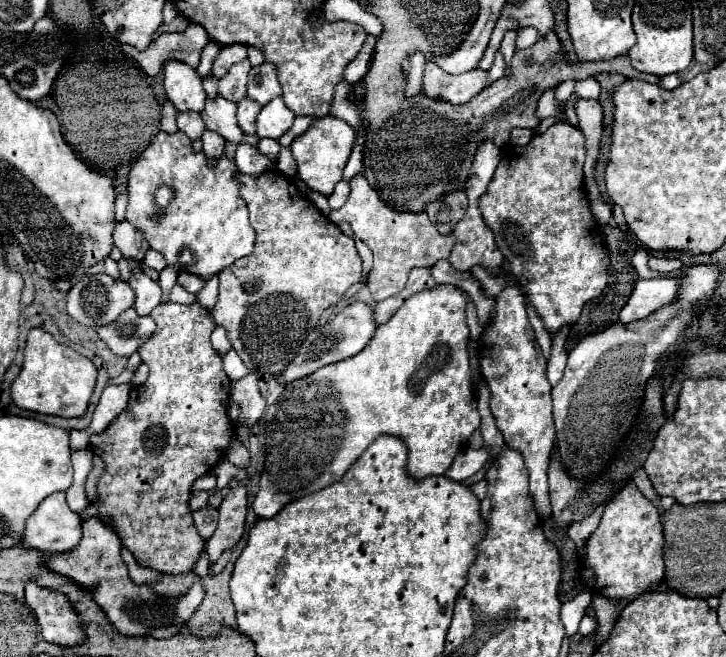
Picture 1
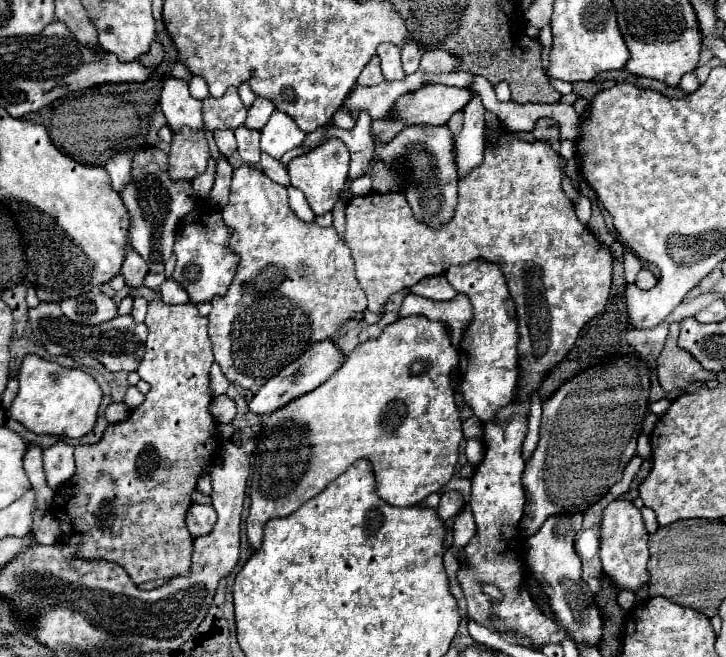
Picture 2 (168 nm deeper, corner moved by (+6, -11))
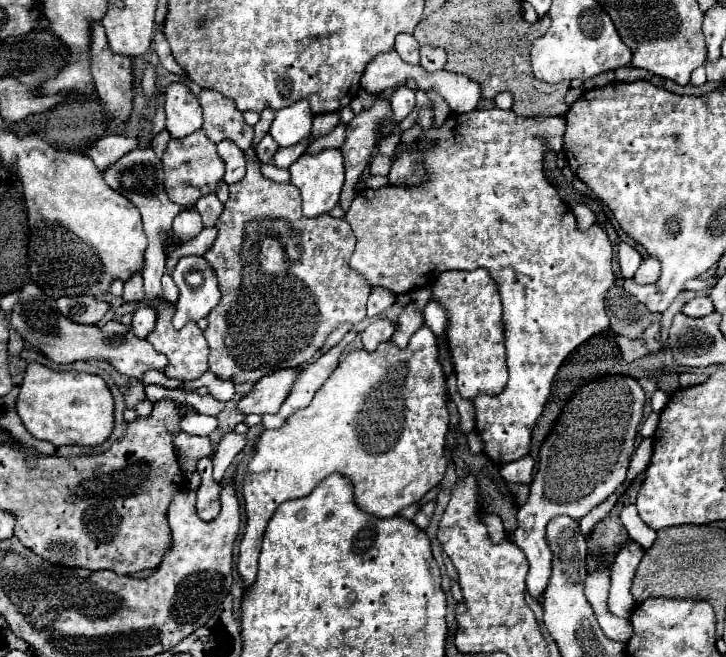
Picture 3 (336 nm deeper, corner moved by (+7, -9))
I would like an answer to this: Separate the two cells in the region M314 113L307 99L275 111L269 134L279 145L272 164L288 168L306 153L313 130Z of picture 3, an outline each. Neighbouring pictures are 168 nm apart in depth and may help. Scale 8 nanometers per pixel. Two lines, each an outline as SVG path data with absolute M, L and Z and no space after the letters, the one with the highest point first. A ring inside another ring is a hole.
M307 99L275 111L269 134L279 147L289 147L304 141L313 130L314 113Z
M307 136L304 141L298 142L293 146L279 147L276 155L274 155L272 164L279 168L287 169L293 162L296 162L302 154L306 153L308 145L310 145L310 136Z

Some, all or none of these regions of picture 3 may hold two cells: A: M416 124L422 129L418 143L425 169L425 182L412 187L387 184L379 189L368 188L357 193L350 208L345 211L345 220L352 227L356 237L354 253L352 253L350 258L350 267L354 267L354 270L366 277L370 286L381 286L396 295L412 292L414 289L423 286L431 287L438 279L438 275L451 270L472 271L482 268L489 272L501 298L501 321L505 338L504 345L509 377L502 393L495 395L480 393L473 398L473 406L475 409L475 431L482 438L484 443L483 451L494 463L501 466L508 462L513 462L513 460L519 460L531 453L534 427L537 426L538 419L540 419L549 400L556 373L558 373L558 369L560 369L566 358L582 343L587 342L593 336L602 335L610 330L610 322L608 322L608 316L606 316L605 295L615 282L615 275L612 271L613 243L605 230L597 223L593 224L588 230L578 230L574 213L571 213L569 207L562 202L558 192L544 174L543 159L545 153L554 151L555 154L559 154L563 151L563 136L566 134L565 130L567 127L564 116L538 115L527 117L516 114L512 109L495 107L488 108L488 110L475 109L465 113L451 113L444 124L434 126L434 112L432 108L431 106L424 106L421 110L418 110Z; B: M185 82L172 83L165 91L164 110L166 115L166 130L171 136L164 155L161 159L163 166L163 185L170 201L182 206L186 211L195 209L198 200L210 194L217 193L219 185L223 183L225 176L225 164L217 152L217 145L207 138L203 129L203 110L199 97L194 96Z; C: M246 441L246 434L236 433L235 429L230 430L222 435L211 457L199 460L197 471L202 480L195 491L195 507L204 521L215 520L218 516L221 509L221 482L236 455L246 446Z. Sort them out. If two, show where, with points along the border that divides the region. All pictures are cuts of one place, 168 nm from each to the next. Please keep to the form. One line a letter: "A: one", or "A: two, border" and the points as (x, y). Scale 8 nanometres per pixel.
A: one
B: two, border (202, 129), (196, 129), (184, 137), (171, 138)
C: two, border (211, 457), (213, 477), (220, 483)

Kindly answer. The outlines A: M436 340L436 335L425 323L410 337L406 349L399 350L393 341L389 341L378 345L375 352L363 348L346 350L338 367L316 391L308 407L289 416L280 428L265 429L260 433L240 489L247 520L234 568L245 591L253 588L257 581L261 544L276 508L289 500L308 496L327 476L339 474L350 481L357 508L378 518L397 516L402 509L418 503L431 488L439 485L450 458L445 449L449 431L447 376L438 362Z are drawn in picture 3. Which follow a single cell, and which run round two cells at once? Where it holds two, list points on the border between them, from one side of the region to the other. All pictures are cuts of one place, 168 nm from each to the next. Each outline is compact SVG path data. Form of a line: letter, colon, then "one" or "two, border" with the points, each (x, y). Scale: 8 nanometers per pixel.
A: one

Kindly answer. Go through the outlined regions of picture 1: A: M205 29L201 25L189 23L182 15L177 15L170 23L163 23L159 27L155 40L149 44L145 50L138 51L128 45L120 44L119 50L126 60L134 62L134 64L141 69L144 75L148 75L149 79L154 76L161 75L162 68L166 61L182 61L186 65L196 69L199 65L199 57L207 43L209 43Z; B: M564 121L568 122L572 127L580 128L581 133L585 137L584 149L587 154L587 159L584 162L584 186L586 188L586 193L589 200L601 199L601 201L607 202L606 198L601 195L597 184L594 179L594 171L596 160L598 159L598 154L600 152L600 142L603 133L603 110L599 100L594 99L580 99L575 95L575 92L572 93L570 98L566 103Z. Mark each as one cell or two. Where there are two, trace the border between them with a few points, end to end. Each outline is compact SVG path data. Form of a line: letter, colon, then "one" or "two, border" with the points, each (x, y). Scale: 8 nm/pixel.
A: two, border (189, 23), (184, 30), (157, 34)
B: two, border (579, 99), (573, 105), (579, 127)

